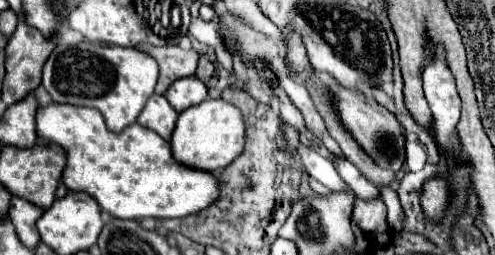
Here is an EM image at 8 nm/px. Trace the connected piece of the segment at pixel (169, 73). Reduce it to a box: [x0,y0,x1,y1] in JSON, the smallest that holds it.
[136,43,198,95]

